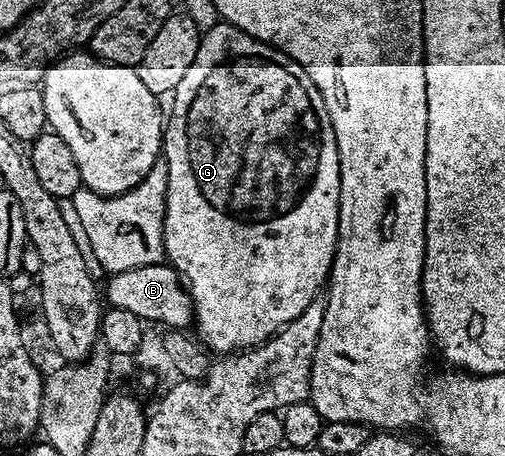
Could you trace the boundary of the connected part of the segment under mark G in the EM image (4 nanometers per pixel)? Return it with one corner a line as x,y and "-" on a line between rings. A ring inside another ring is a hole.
219,23
215,27
204,30
199,43
199,51
195,51
195,63
191,63
191,67
187,67
187,75
183,75
183,79
179,79
179,87
173,90
171,100
173,100
173,106
167,109
167,120
163,125
163,157
164,160
169,162
169,186
167,187
167,203
165,204
165,255
168,264
182,274
187,282
189,295
193,299
195,333
201,344
205,346
206,350
212,351
214,354
217,352
217,355
232,355
251,349
255,345
263,344
283,327
287,327
287,323
299,319
299,315
303,315
303,311
307,311
311,302
318,300
320,293
317,292
320,289
322,292
323,286
329,280
329,268
333,266
333,256
337,250
337,228
339,227
339,151
335,143
335,131
331,127
331,119
327,115
323,95
315,87
309,73
303,71
303,67
299,63
295,63
281,50
274,49
273,46
265,44
264,41
256,41
251,35
247,35
243,30
228,23

